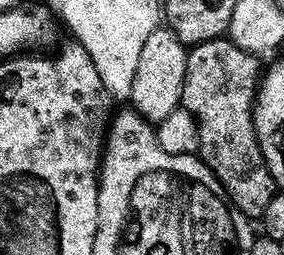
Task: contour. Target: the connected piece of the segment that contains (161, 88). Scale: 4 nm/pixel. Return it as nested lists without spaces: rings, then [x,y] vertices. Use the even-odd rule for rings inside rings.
[[[167,27],[151,31],[143,51],[139,51],[139,67],[135,67],[135,79],[131,82],[128,100],[140,117],[150,123],[167,119],[171,111],[179,108],[183,95],[183,75],[187,75],[187,47]]]

